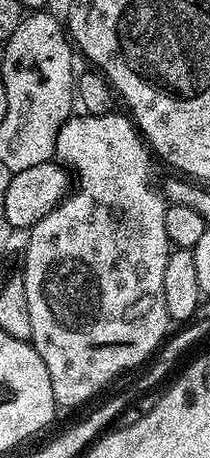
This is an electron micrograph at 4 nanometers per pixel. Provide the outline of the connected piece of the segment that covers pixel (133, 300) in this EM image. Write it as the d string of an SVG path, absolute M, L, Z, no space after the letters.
M113 111L106 115L90 115L89 113L84 113L83 115L73 115L68 118L67 123L62 127L62 131L58 133L58 139L56 140L56 157L59 158L59 160L63 162L63 164L74 174L75 188L73 188L71 192L69 192L68 196L60 202L58 207L54 207L54 211L50 211L50 215L46 215L42 220L40 220L40 222L38 222L37 225L33 225L31 229L27 230L26 233L26 237L28 237L28 246L24 249L24 270L22 270L22 276L24 279L24 286L26 287L26 307L30 307L30 325L32 327L32 339L30 344L32 344L38 351L38 355L42 359L42 363L46 363L46 371L50 371L50 383L54 387L56 404L60 407L64 407L64 405L80 405L83 401L90 400L91 397L107 383L107 381L112 381L119 375L119 373L124 373L127 369L132 369L135 365L142 364L152 352L155 354L157 350L165 344L166 338L170 333L170 330L168 331L170 318L166 311L166 294L162 291L162 283L166 279L166 259L170 252L170 242L166 235L166 211L168 210L169 202L165 200L162 196L161 190L157 188L157 186L156 189L152 186L152 161L154 162L154 157L150 152L149 146L146 144L143 136L138 132L135 124L133 124L133 122L129 120L123 112L121 113L122 114L120 114L119 111Z

